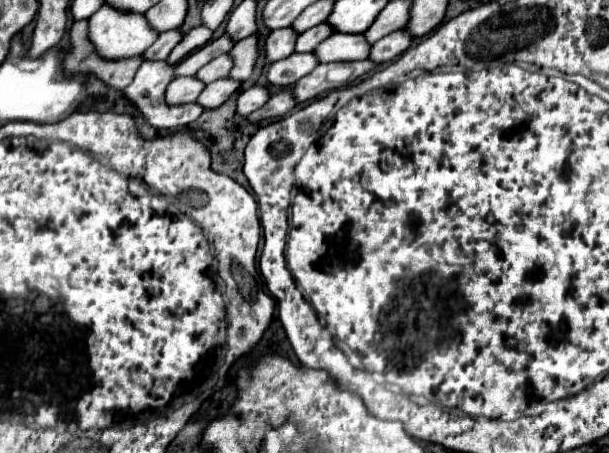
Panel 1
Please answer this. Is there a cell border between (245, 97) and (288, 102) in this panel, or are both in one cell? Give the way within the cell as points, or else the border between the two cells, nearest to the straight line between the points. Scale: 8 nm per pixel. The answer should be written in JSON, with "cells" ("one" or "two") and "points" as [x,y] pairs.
{"cells":"two","points":[[247,117],[264,106],[271,98],[271,95]]}

